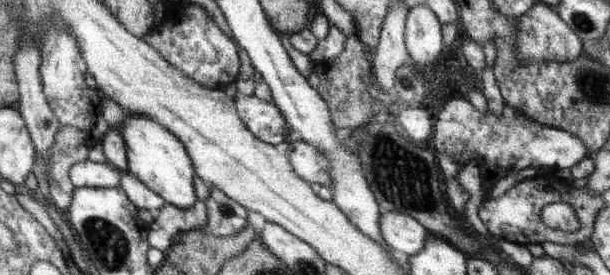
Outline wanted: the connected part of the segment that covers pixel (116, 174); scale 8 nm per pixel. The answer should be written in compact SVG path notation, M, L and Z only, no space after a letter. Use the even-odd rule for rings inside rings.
M85 160L76 163L70 170L73 186L114 188L121 185L122 172L109 163Z

